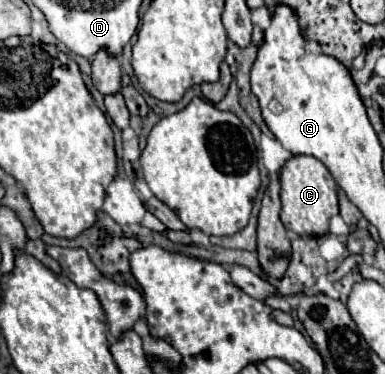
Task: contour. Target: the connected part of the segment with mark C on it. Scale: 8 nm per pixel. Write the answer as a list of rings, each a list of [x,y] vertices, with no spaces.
[[[291,156],[281,168],[281,222],[287,230],[303,236],[325,236],[329,218],[339,212],[337,182],[323,162],[313,156]]]

